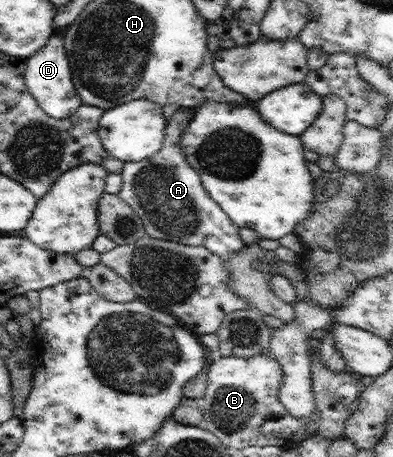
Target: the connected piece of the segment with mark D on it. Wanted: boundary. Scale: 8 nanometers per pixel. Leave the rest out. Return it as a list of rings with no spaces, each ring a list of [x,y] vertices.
[[[63,34],[51,36],[41,49],[25,60],[24,83],[39,106],[47,115],[55,119],[73,116],[81,108],[82,100],[73,84],[69,58],[67,58],[63,43]]]

